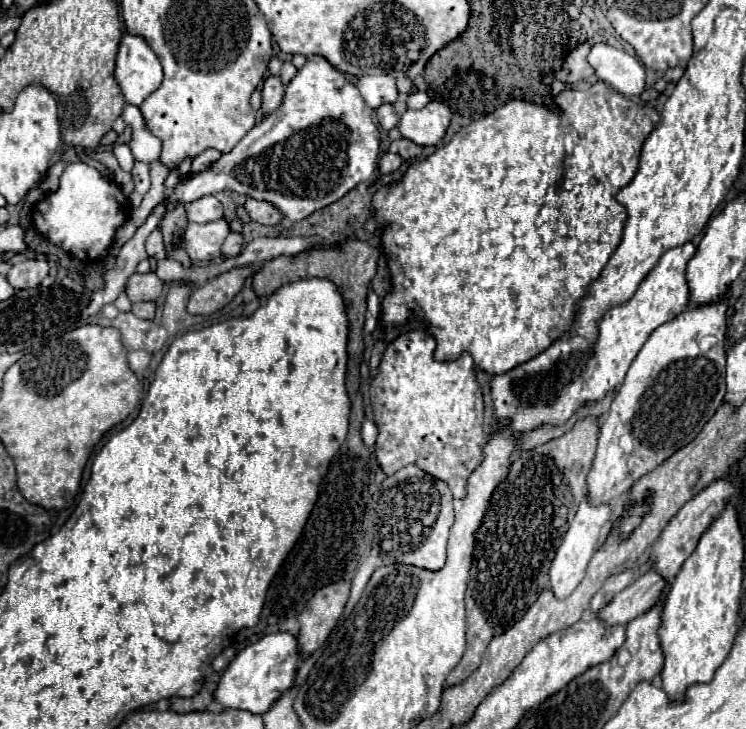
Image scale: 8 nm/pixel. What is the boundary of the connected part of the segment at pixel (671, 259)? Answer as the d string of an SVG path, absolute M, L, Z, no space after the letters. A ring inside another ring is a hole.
M685 243L681 247L669 249L657 263L657 267L643 279L637 293L623 305L617 305L609 309L603 319L599 321L599 337L595 341L587 341L583 337L571 337L571 339L557 339L551 347L541 351L537 357L529 359L527 363L521 363L519 367L493 375L491 379L491 395L493 395L493 407L495 407L495 419L511 419L511 427L507 431L513 431L515 435L523 431L531 431L543 423L561 425L565 423L579 405L587 401L599 401L609 391L613 391L617 385L623 383L625 373L637 353L641 351L643 343L649 339L649 335L663 323L671 321L675 315L683 313L689 305L689 285L685 277L685 269L689 259L695 255L695 245Z

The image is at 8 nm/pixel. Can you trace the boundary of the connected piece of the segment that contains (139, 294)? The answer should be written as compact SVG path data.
M151 271L151 273L133 273L125 287L131 303L139 301L155 301L163 291L163 281Z

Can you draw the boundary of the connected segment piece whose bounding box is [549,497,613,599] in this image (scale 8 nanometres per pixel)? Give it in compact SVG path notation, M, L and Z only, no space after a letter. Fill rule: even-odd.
M585 497L563 537L563 543L559 545L557 553L555 553L555 559L551 563L551 569L549 569L549 581L551 581L551 589L555 593L557 599L565 599L567 595L571 595L571 591L581 583L581 579L585 577L585 569L587 569L587 563L589 559L593 557L599 541L603 539L603 531L605 527L609 525L611 521L611 507L607 503L603 505L591 505L589 503L589 497Z

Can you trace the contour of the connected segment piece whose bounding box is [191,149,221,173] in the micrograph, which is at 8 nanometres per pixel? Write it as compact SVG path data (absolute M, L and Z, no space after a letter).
M205 149L203 153L199 153L195 159L193 159L193 169L191 169L191 173L195 173L195 171L203 171L203 167L207 167L207 165L211 165L215 159L219 159L219 151L215 151L215 149Z

